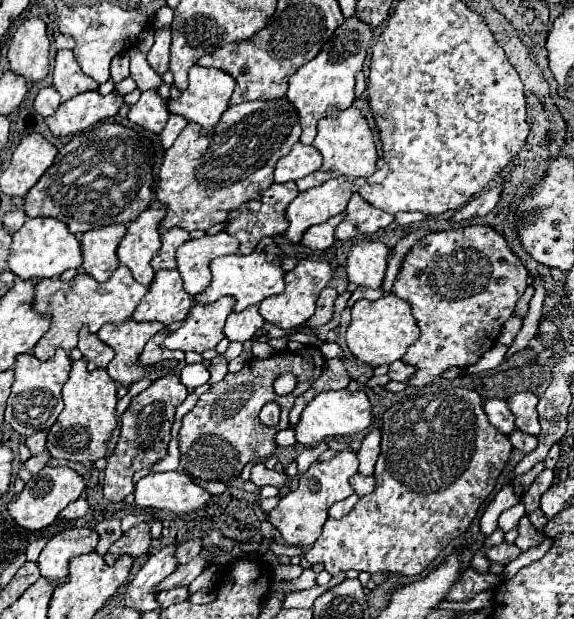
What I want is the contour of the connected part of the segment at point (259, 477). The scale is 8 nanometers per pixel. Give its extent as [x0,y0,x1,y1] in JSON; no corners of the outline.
[250,462,286,488]

